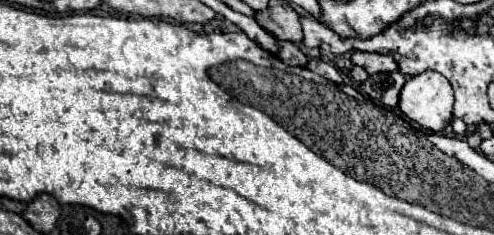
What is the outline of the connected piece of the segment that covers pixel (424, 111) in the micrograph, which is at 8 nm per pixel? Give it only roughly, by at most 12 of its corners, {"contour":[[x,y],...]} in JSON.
{"contour":[[439,72],[405,82],[399,108],[441,132],[453,120],[453,88]]}

